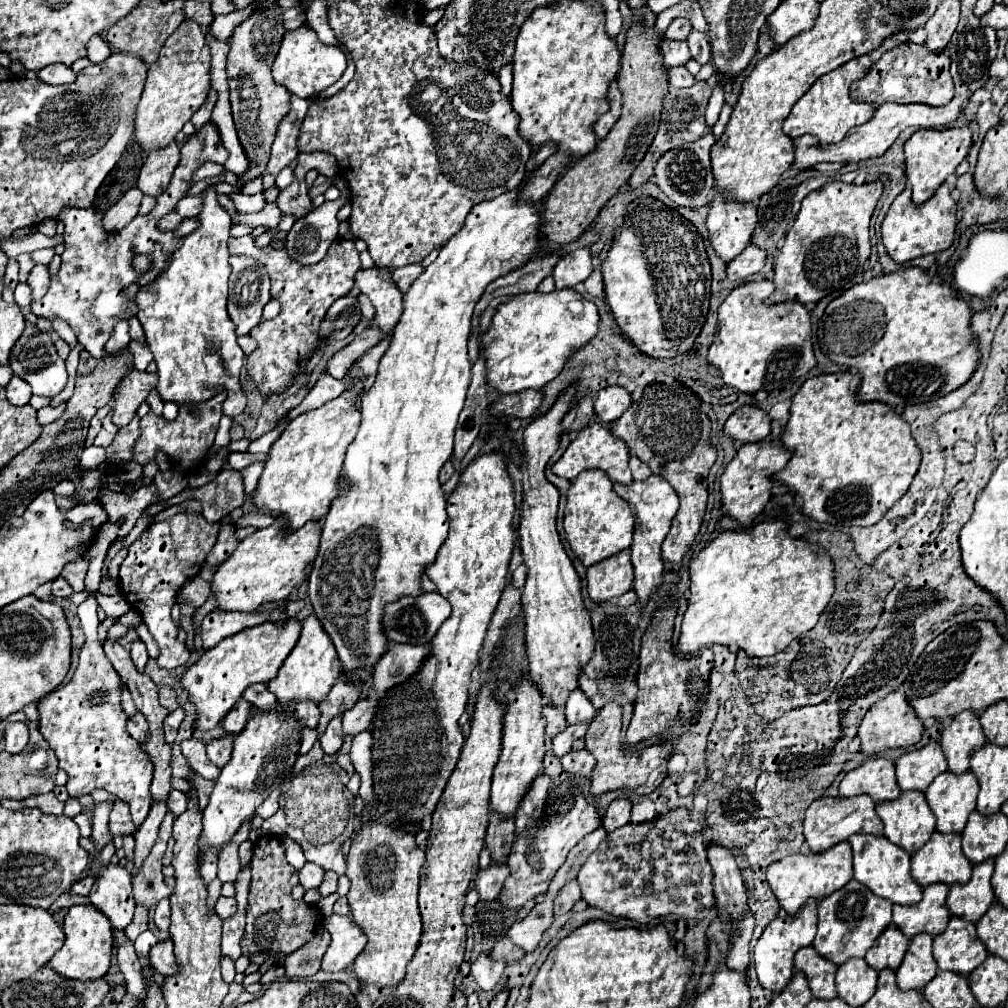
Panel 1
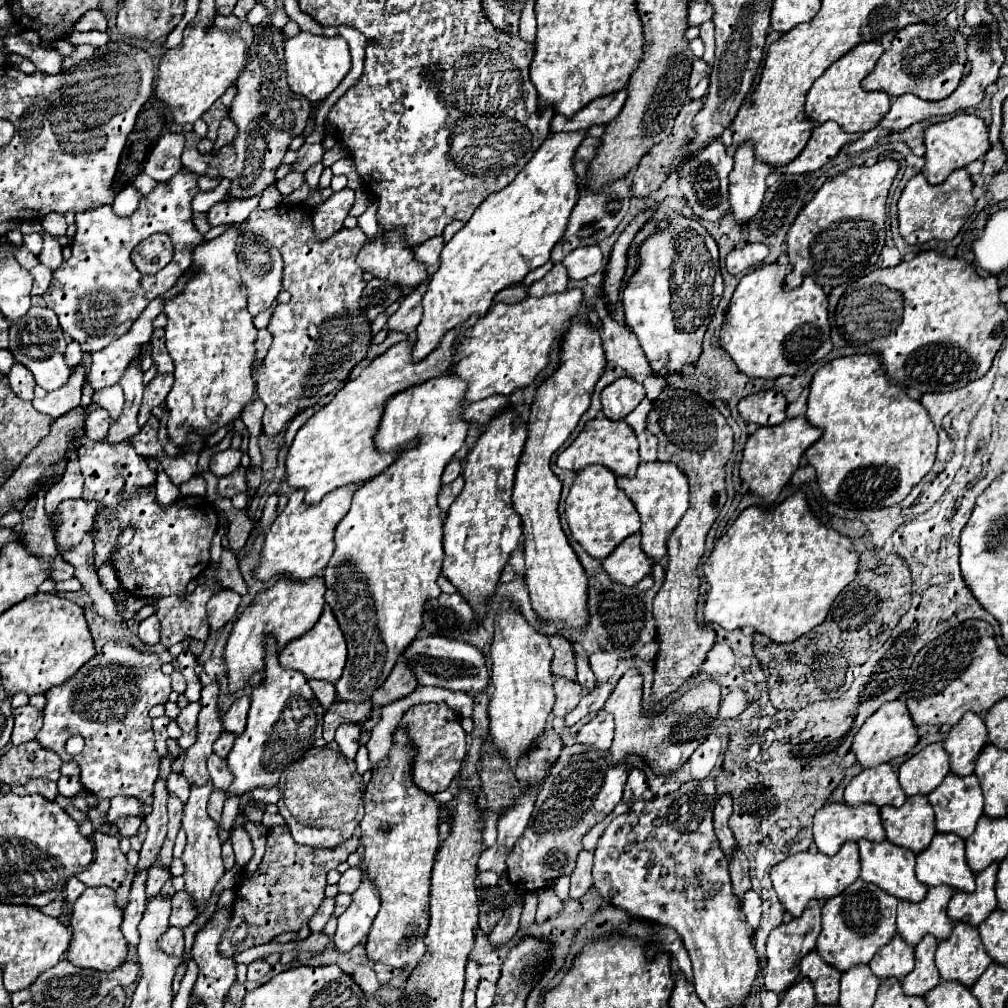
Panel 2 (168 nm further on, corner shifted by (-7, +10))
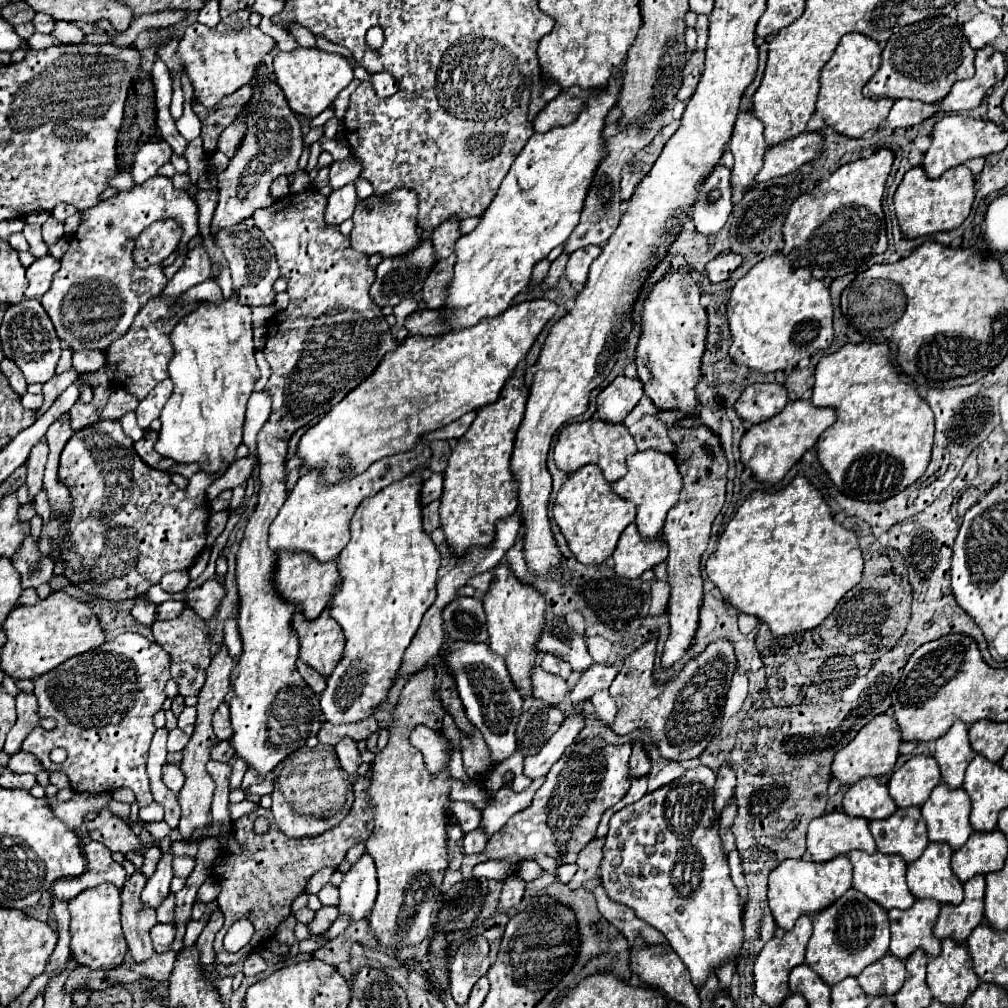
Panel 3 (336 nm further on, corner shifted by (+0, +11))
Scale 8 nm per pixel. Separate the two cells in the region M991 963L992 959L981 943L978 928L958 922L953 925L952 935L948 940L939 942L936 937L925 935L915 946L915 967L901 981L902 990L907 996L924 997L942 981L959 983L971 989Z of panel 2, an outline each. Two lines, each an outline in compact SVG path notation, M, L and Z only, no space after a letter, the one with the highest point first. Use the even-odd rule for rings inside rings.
M958 922L948 940L939 942L935 965L943 982L955 982L971 989L991 965L977 927Z
M925 935L915 946L915 967L901 981L904 994L924 997L928 991L942 982L935 965L935 951L939 941L932 935Z

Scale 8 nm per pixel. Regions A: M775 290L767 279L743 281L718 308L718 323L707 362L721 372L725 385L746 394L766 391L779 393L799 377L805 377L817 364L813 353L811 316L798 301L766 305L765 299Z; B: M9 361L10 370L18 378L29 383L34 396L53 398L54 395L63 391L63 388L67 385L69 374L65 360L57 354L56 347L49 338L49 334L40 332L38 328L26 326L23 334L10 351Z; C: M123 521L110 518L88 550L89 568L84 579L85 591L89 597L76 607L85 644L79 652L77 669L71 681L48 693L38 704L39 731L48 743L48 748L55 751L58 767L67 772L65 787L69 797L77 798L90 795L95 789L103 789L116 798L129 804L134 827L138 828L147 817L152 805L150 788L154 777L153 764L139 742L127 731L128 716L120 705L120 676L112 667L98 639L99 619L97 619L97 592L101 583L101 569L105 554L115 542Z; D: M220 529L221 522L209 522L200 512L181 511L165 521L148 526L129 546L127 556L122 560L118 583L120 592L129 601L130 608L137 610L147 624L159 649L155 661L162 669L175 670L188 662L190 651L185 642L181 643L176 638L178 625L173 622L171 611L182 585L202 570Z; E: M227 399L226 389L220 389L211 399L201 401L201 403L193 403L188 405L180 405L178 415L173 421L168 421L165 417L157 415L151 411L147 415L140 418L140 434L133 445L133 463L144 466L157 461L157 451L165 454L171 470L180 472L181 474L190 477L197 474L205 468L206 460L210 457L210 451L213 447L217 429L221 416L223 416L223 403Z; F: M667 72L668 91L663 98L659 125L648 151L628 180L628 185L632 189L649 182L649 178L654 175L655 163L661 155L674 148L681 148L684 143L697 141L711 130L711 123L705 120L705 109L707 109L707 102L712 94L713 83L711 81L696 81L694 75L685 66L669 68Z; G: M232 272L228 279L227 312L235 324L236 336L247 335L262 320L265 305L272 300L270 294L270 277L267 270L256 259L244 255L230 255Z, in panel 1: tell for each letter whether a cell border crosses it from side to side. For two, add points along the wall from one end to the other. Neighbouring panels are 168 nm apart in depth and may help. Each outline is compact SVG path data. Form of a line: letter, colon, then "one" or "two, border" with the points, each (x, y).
A: one
B: one
C: one
D: one
E: one
F: two, border (695, 80), (690, 86), (668, 86)
G: one

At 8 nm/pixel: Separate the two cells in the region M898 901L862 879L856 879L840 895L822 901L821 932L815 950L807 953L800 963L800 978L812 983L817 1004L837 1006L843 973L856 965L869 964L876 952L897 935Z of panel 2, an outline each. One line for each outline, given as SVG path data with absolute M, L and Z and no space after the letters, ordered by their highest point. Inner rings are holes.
M856 879L844 892L822 901L821 932L815 951L842 974L856 965L866 965L882 947L897 935L898 899L877 885Z
M815 950L801 959L800 978L809 979L819 1005L837 1006L842 973L828 965Z

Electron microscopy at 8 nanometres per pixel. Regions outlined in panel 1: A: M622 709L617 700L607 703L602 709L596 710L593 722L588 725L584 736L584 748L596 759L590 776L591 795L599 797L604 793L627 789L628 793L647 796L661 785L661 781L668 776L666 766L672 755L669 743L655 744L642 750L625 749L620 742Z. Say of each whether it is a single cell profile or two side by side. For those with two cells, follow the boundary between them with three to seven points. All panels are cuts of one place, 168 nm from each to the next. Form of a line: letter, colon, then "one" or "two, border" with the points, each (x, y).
A: one

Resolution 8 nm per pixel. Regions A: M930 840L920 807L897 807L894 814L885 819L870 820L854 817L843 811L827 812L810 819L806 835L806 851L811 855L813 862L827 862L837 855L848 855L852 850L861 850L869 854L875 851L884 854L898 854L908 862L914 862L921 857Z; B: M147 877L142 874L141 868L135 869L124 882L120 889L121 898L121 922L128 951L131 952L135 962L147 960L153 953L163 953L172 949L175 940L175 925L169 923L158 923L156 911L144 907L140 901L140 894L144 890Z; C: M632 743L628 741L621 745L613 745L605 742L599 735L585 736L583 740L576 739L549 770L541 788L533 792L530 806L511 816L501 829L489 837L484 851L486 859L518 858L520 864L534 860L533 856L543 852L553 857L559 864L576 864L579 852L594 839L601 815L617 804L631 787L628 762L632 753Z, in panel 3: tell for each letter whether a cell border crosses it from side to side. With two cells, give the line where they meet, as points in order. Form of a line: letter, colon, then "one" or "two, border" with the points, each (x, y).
A: two, border (869, 821), (868, 830), (877, 850)
B: two, border (157, 922), (149, 930), (149, 939), (155, 952)
C: one

